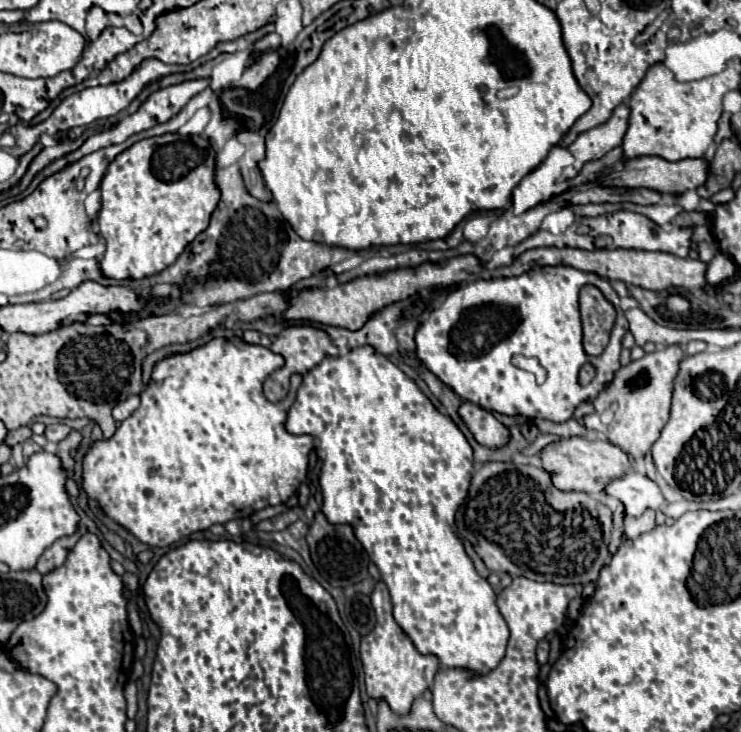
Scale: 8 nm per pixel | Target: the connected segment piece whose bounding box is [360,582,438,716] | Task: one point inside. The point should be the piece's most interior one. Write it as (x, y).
(396, 673)

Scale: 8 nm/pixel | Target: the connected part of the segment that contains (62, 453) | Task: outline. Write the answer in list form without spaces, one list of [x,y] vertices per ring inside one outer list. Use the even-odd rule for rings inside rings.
[[[72,430],[68,438],[64,438],[60,444],[58,444],[58,456],[62,458],[62,464],[64,468],[72,468],[76,464],[76,450],[82,442],[82,432],[78,430]]]

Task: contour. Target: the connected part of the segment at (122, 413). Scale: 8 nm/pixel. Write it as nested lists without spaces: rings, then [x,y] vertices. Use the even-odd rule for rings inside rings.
[[[132,396],[132,398],[128,398],[126,402],[120,402],[120,404],[114,408],[112,416],[114,416],[116,422],[122,422],[122,420],[126,420],[128,416],[132,416],[132,412],[134,412],[138,406],[140,406],[140,398],[138,398],[138,396]]]

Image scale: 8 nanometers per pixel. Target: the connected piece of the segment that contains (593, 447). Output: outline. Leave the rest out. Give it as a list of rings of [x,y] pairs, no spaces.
[[[572,436],[552,442],[538,452],[538,458],[542,460],[542,468],[552,476],[552,484],[562,492],[600,494],[604,484],[608,484],[608,480],[614,480],[616,476],[624,476],[624,472],[630,470],[630,458],[626,452],[622,452],[608,440],[604,442],[586,440],[584,436]]]

